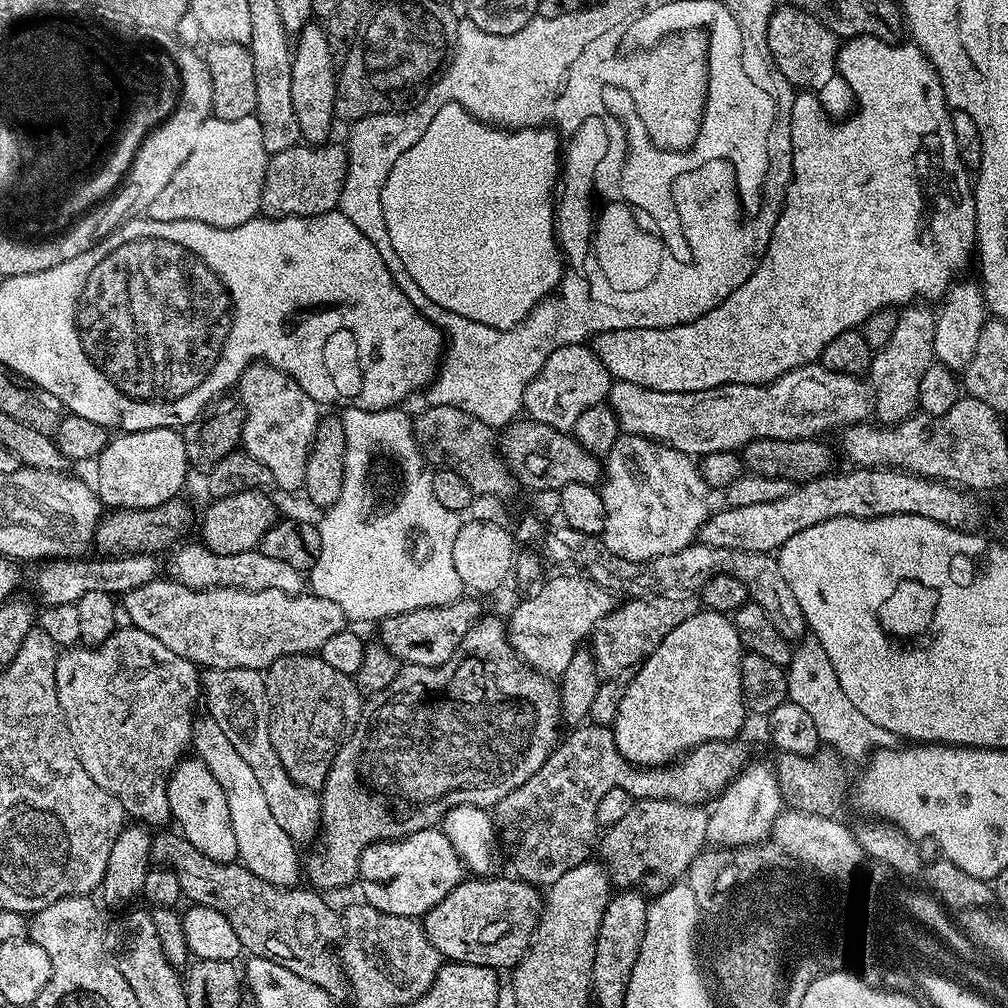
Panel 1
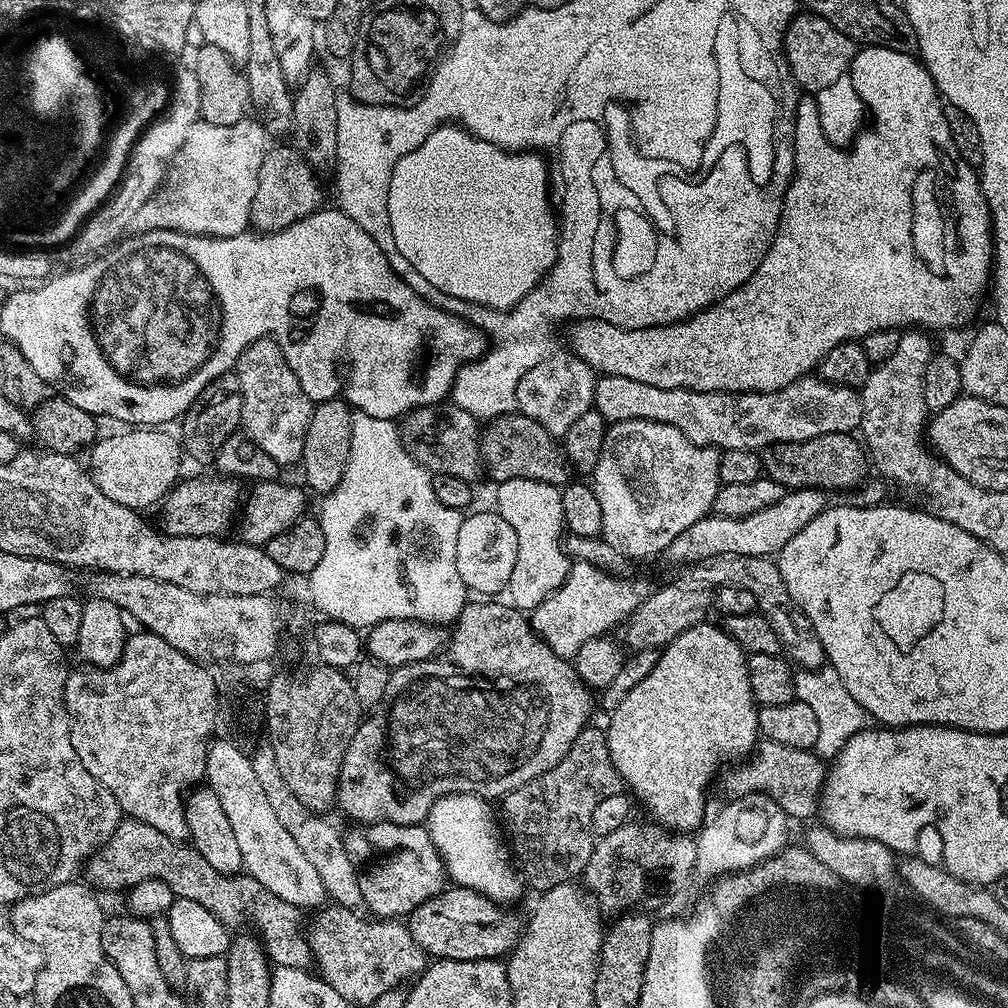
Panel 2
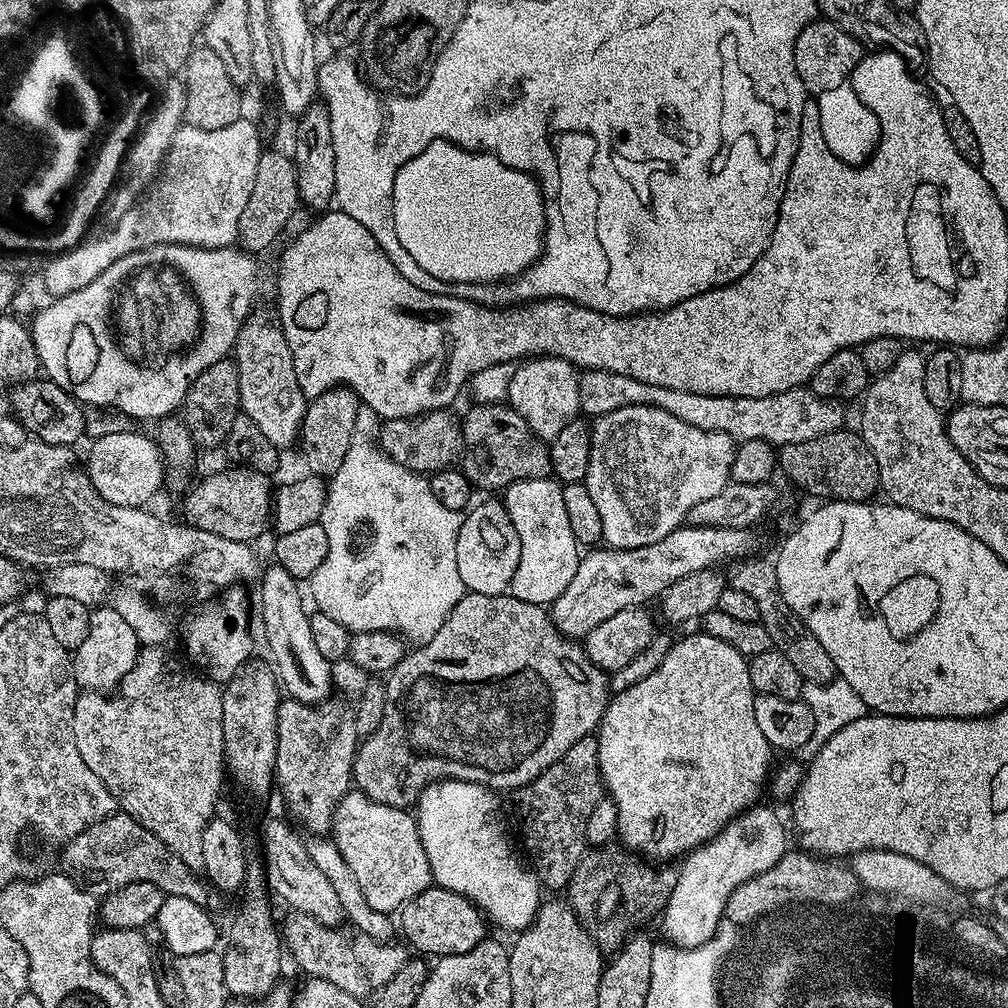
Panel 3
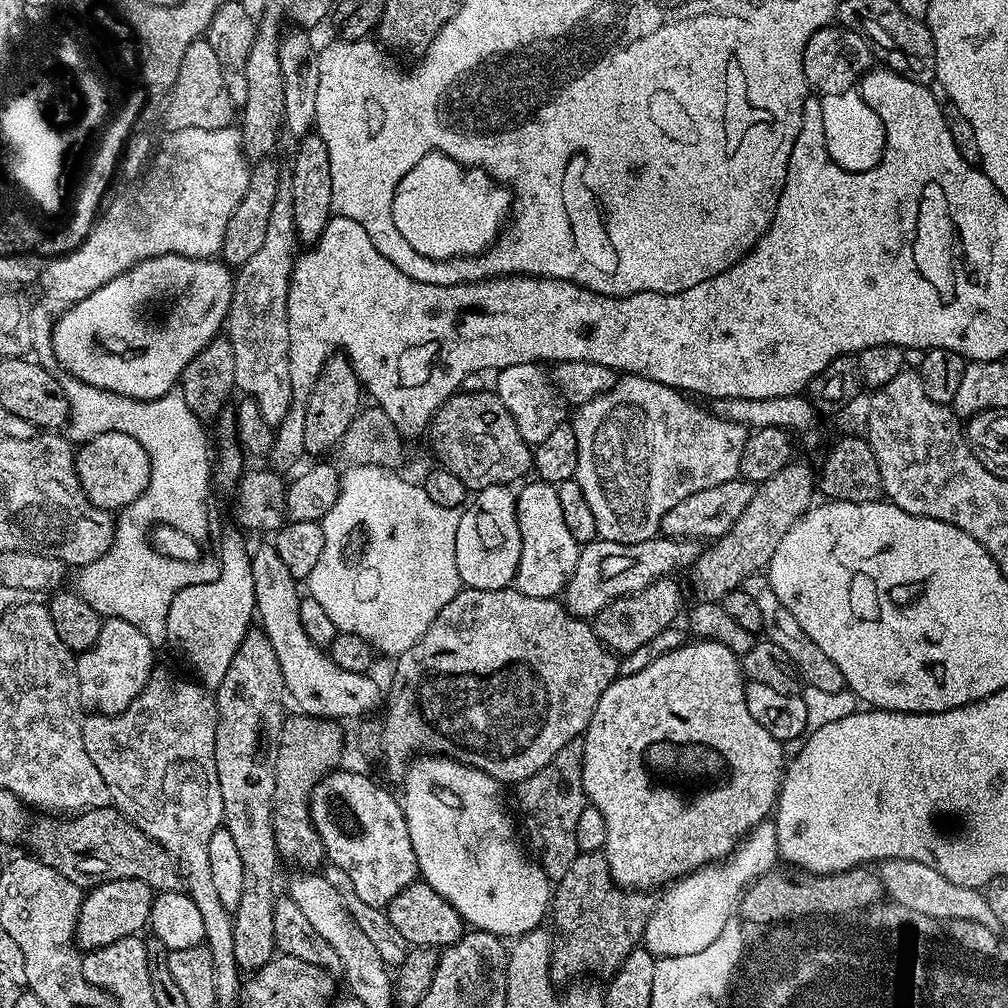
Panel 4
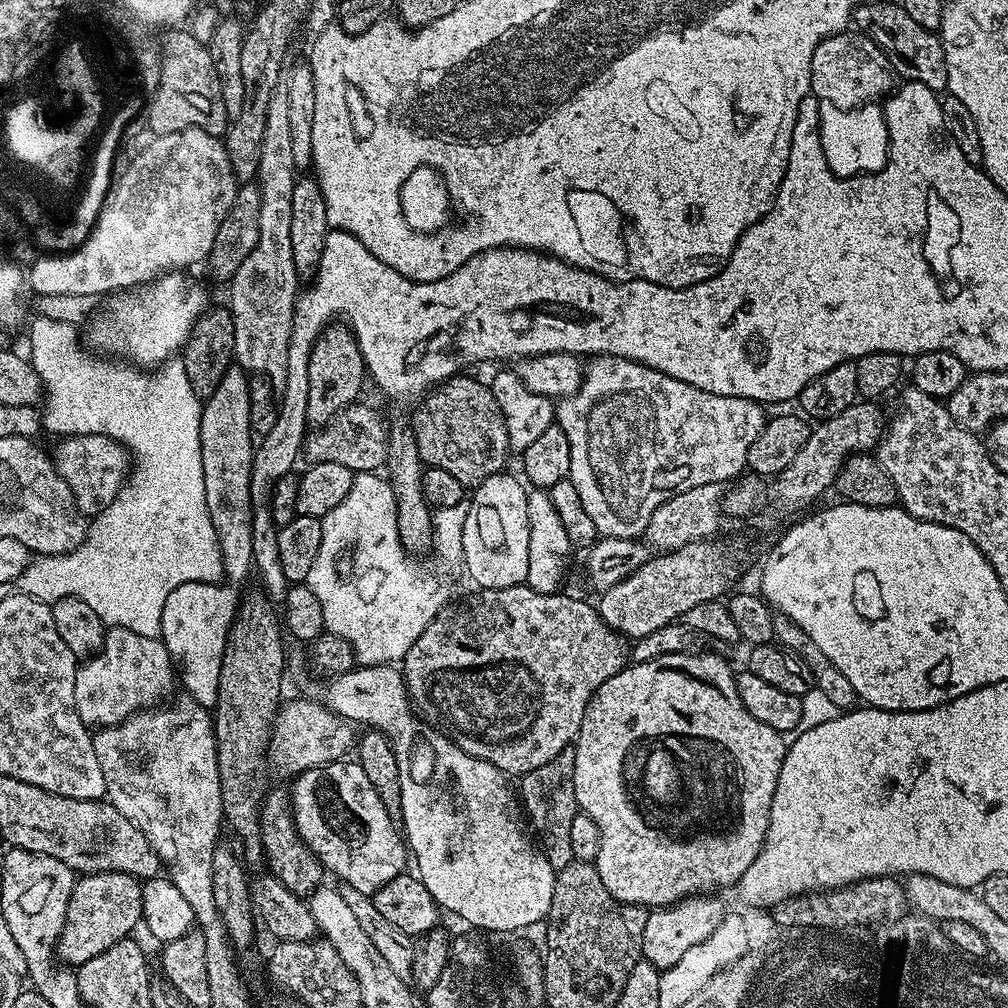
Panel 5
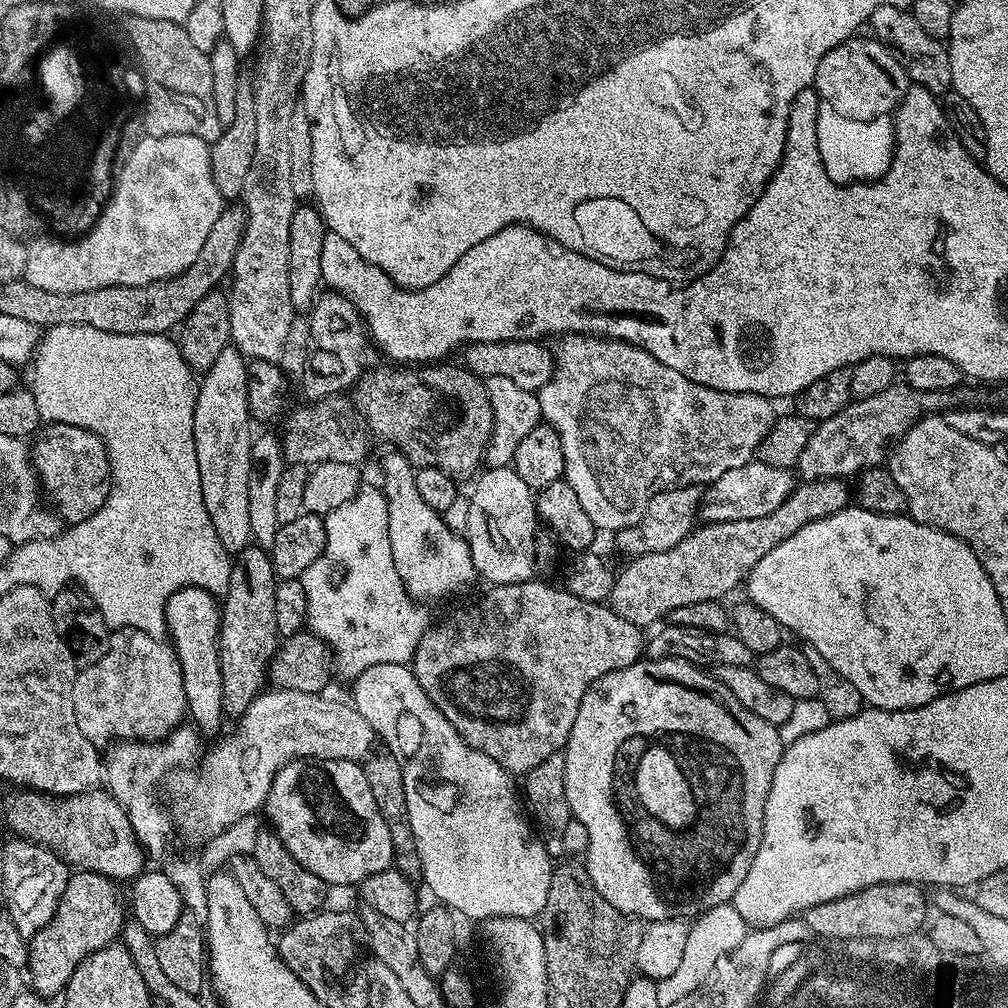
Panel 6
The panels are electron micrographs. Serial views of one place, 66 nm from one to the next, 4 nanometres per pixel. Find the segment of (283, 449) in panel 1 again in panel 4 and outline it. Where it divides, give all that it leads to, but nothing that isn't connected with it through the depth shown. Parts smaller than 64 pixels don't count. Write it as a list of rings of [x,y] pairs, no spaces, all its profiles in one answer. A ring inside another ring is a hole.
[[[282,190],[276,196],[274,210],[270,210],[270,226],[266,226],[266,238],[262,241],[262,246],[258,249],[258,254],[254,254],[254,258],[250,258],[250,262],[243,264],[235,273],[232,305],[228,311],[228,319],[226,321],[226,339],[232,343],[232,349],[234,350],[234,378],[236,379],[236,388],[239,391],[244,391],[256,403],[255,411],[261,419],[273,426],[277,426],[282,422],[291,404],[289,359],[287,358],[287,351],[290,347],[290,338],[288,337],[288,288],[292,284],[292,267],[296,264],[297,255],[298,241],[296,239],[296,227],[294,226],[294,206],[292,205],[290,194],[286,190]]]

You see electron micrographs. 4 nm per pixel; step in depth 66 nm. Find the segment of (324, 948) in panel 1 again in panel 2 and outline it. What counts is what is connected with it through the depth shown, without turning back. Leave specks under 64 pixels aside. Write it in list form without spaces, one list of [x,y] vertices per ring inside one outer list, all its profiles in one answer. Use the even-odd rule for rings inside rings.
[[[121,819],[112,837],[89,858],[86,880],[101,893],[123,893],[138,882],[147,880],[166,882],[177,898],[206,906],[206,910],[210,910],[210,914],[214,914],[214,918],[228,929],[244,930],[249,924],[253,928],[249,929],[263,944],[264,952],[273,965],[307,969],[313,963],[306,939],[306,924],[300,921],[302,912],[295,904],[282,902],[282,898],[270,894],[270,890],[263,888],[252,876],[227,876],[214,870],[214,866],[210,866],[210,862],[206,862],[191,843],[170,838],[162,834],[162,830],[154,830],[154,826],[146,826],[141,820]]]

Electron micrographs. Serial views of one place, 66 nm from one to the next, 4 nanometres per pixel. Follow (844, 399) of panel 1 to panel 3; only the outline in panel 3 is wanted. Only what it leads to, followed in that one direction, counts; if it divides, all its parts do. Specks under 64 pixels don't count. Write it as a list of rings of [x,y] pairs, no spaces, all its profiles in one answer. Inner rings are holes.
[[[589,368],[581,375],[580,406],[585,417],[610,414],[631,404],[653,404],[656,408],[674,414],[679,420],[690,422],[707,432],[724,432],[737,442],[765,440],[773,446],[810,442],[810,438],[822,438],[822,434],[838,432],[845,427],[844,412],[840,409],[843,407],[835,400],[823,400],[808,386],[766,398],[742,398],[690,394],[686,390],[650,386],[646,382],[638,382],[638,378],[614,374],[610,370]]]

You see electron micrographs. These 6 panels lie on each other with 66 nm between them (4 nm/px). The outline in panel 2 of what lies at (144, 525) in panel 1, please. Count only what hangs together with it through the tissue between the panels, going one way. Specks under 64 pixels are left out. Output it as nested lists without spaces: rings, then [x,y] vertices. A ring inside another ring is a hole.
[[[215,478],[216,480],[181,479],[159,505],[159,531],[165,536],[214,536],[223,537],[234,528],[242,508],[239,479]]]

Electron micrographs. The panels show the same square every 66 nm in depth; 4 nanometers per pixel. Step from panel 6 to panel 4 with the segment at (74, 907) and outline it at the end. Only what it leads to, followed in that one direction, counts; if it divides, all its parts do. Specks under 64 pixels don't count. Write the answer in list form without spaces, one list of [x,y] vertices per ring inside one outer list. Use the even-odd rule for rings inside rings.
[[[134,878],[111,880],[87,889],[80,902],[75,943],[81,949],[91,950],[108,946],[110,942],[118,942],[127,936],[143,933],[143,928],[145,931],[149,927],[153,895],[152,887]]]

